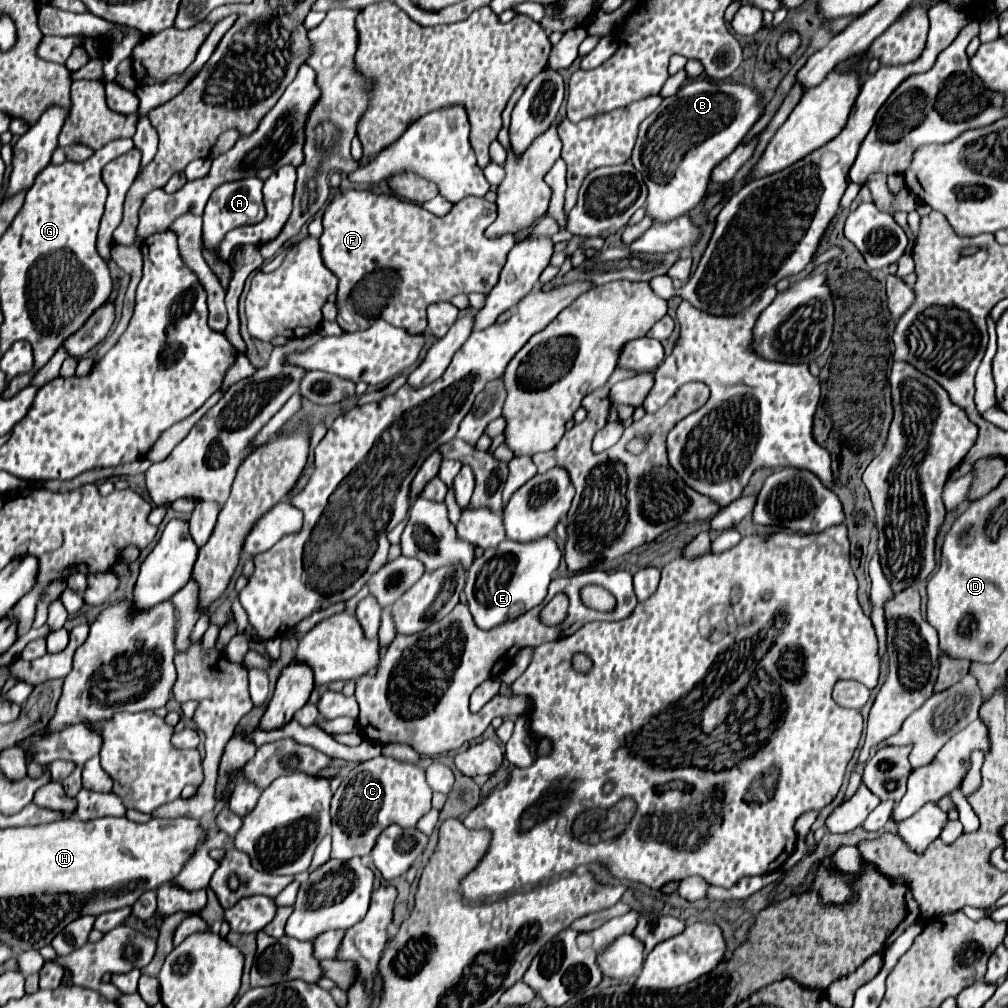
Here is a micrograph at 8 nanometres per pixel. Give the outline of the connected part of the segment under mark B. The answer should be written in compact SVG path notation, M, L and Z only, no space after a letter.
M691 80L691 82L681 86L677 94L665 98L657 108L657 112L653 112L645 122L641 122L637 144L631 156L635 168L643 174L643 180L649 190L647 214L657 222L669 222L677 216L683 216L705 198L711 170L741 144L741 140L751 130L751 126L763 114L763 108L759 106L761 94L753 86L745 86L739 82L715 84L709 80Z

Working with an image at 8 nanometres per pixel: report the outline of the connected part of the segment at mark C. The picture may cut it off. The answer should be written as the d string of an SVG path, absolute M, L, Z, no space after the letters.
M387 756L361 762L353 770L341 774L341 784L331 798L331 858L351 860L353 856L367 856L377 836L389 824L413 828L429 810L431 788L425 782L425 770L421 766Z

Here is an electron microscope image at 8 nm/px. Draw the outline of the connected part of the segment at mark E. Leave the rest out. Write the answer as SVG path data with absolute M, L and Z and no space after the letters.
M549 536L527 544L503 540L497 548L487 548L481 558L473 560L465 582L467 606L475 624L481 630L489 630L529 612L533 606L539 606L547 596L547 586L559 566L559 560L561 550Z

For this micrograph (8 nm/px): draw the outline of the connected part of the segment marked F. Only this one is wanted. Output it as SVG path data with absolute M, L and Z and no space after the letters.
M365 190L337 192L323 214L323 234L319 238L323 262L337 274L337 324L343 332L369 328L375 320L385 320L391 326L407 328L409 334L421 334L427 328L427 306L433 302L451 300L457 294L481 292L489 294L499 280L509 250L517 240L505 234L495 240L485 236L485 228L495 220L497 204L485 198L463 198L449 214L433 216L419 204L399 200L395 194L373 194Z

